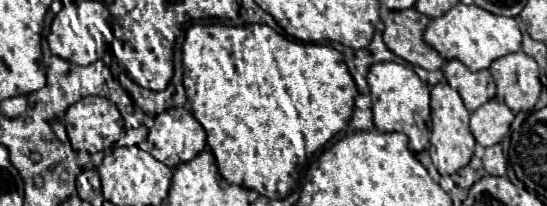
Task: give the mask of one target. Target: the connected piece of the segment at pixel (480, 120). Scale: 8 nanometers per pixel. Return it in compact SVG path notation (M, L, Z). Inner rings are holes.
M490 99L480 109L476 109L470 117L469 128L482 147L490 147L502 141L514 121L514 113L496 99Z

